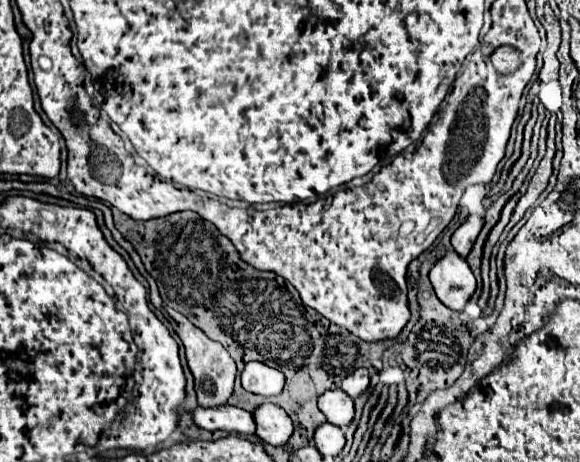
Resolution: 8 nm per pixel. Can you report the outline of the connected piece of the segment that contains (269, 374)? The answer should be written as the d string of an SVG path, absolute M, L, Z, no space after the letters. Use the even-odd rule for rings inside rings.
M253 361L247 363L243 373L241 373L241 383L243 389L255 395L265 395L265 397L273 397L279 395L285 383L285 375L279 369L267 367L265 363Z

